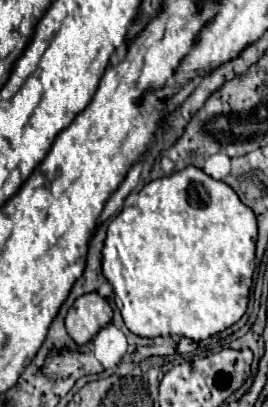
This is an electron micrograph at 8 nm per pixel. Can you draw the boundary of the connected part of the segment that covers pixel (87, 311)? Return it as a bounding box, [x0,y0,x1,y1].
[66,292,112,344]

